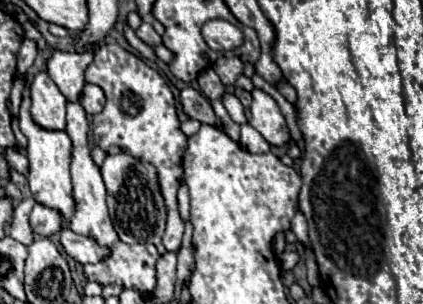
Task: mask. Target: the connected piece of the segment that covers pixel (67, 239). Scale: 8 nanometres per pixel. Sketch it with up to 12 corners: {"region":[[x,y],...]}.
{"region":[[60,230],[60,244],[76,262],[98,262],[104,248],[90,238]]}

